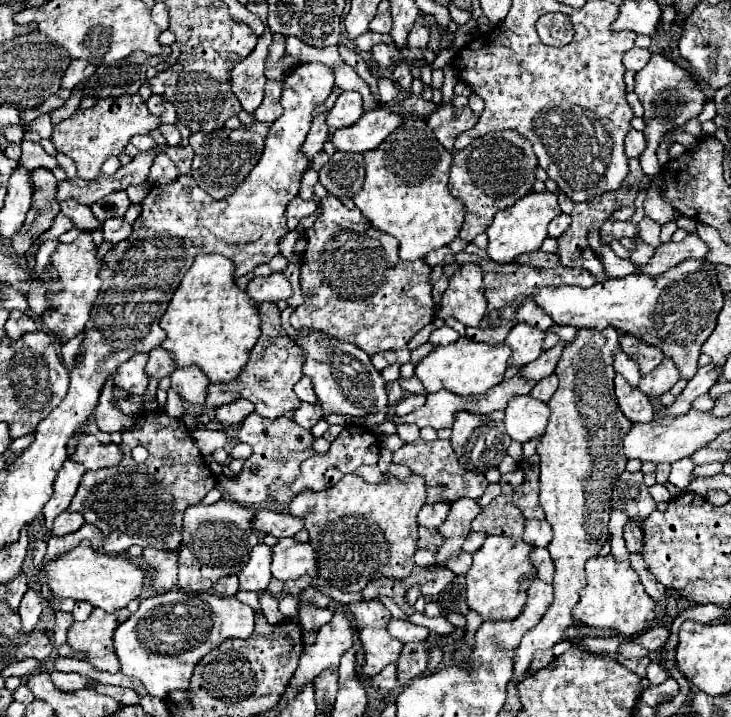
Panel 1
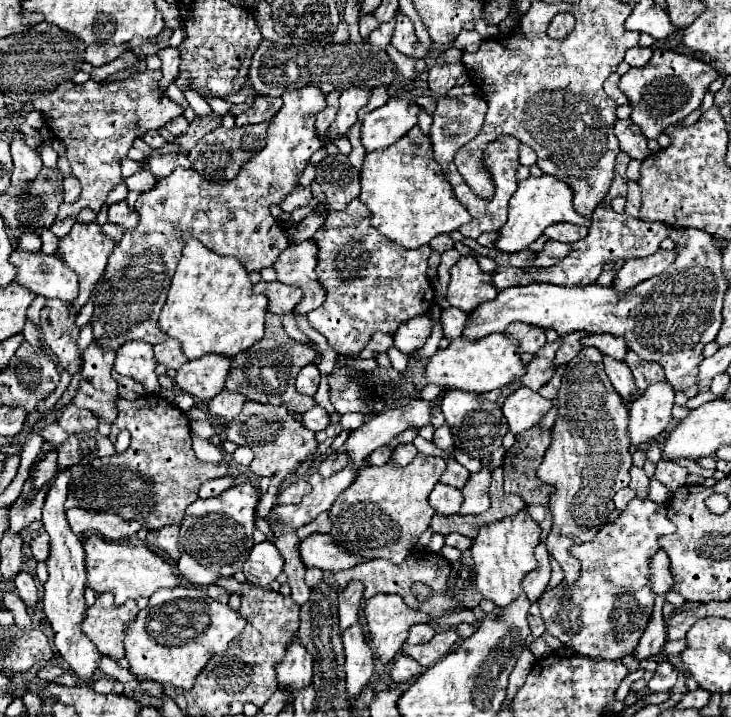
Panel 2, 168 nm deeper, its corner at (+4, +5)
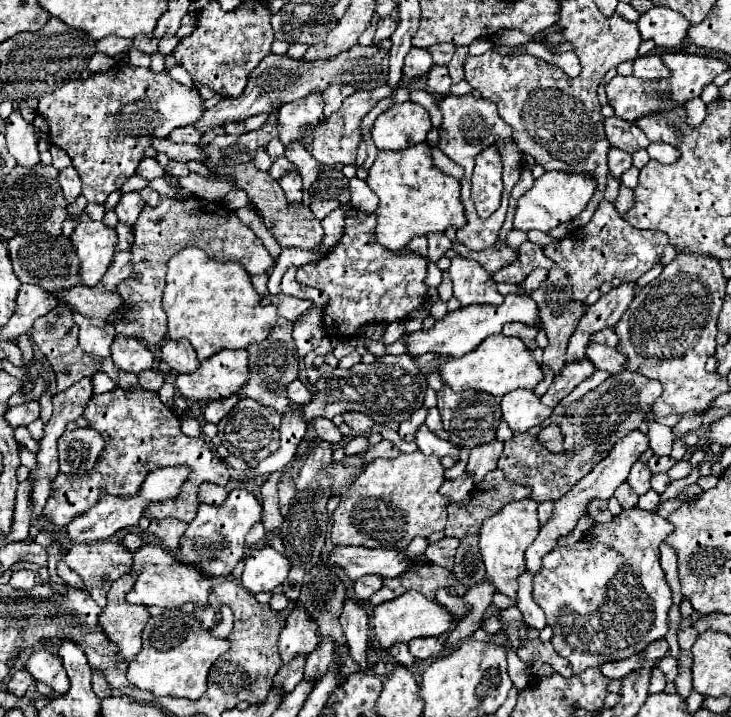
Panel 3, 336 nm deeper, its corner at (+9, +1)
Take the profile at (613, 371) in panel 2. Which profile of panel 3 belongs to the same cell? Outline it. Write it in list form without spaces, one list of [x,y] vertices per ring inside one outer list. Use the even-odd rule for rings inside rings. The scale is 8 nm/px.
[[[588,343],[586,345],[586,357],[602,371],[610,371],[612,375],[620,373],[624,369],[624,361],[626,357],[622,353],[618,353],[616,349],[610,349],[606,345],[600,343]]]

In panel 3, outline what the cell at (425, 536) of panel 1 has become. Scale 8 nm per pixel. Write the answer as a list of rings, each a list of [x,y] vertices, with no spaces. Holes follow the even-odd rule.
[[[500,469],[492,471],[486,475],[486,479],[482,483],[478,483],[474,487],[474,491],[470,491],[470,495],[464,499],[464,503],[452,503],[448,507],[448,523],[444,533],[448,537],[456,537],[462,539],[466,535],[476,535],[482,527],[482,521],[494,513],[500,511],[500,507],[504,507],[508,501],[518,501],[522,497],[530,495],[530,487],[522,487],[522,485],[512,485],[504,479],[504,473]]]

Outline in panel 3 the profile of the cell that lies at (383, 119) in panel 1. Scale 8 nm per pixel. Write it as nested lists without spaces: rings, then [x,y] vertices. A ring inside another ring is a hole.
[[[412,101],[394,103],[376,119],[372,139],[378,149],[406,149],[414,143],[422,143],[430,129],[430,113],[422,105]]]

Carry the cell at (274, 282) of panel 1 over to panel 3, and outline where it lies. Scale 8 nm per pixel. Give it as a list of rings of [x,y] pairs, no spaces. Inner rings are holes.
[[[274,295],[268,299],[268,303],[274,303],[276,309],[278,309],[278,315],[296,323],[302,315],[306,315],[312,307],[312,301],[302,301],[302,299],[296,299],[296,297],[290,297],[290,295]]]

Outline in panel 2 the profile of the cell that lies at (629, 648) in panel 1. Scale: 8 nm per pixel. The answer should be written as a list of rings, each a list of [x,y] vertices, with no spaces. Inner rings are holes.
[[[685,639],[676,640],[676,641],[668,641],[665,644],[663,652],[660,656],[678,656],[680,655],[681,651],[687,647],[687,642]]]

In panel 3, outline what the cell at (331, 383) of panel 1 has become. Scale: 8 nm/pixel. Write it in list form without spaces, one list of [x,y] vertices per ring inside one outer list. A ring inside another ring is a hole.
[[[346,413],[342,417],[344,417],[344,423],[354,433],[368,433],[372,429],[372,425],[374,425],[374,421],[368,415],[362,415],[362,413]]]

